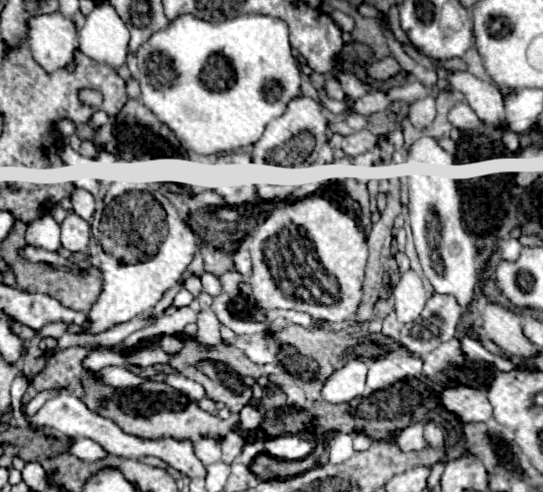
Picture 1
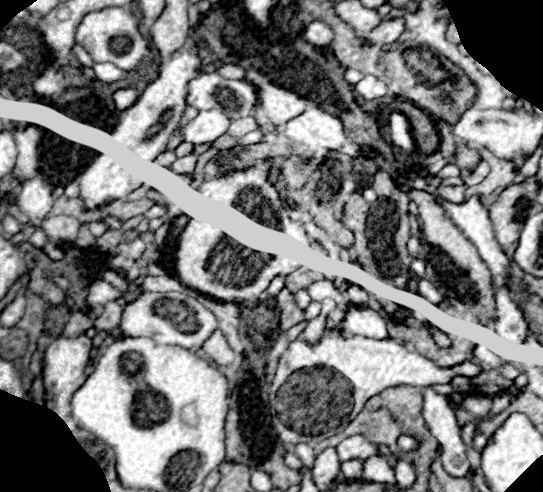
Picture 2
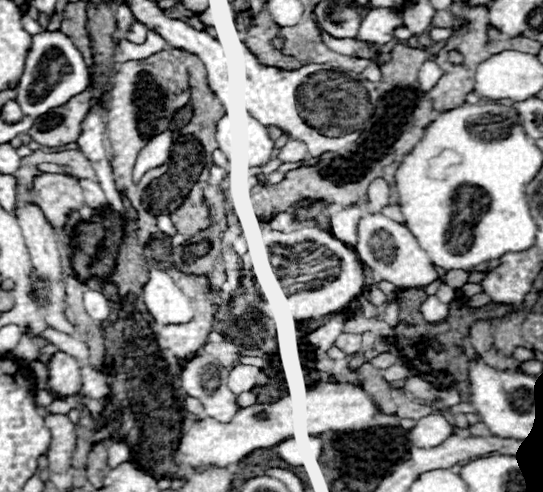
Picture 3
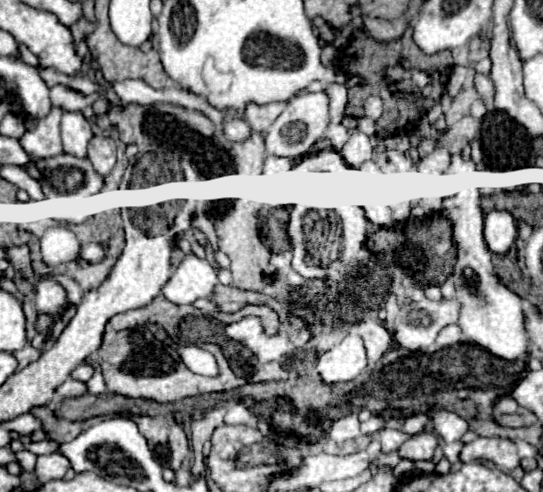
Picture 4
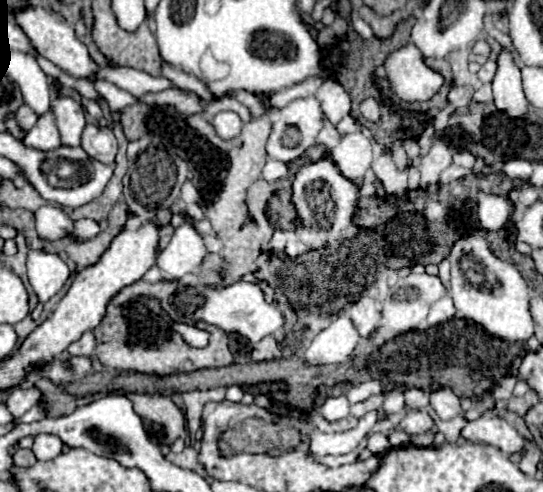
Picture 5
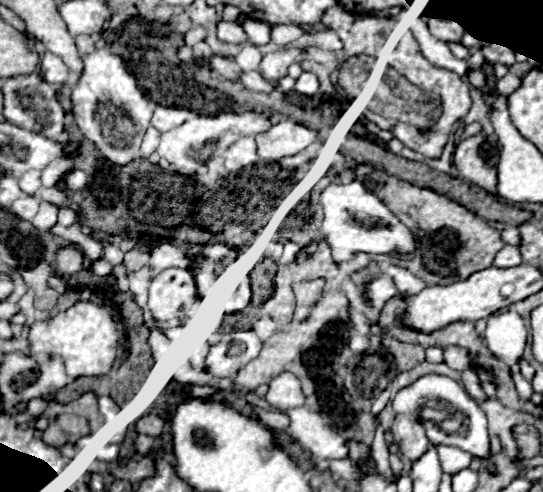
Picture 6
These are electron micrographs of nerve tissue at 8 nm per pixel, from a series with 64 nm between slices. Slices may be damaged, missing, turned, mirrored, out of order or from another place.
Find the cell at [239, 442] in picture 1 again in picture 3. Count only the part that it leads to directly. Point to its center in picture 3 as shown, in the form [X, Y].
[56, 194]

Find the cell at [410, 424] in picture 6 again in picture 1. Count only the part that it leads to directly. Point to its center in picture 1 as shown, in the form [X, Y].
[76, 233]

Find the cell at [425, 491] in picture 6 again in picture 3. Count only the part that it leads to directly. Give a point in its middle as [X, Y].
[377, 27]

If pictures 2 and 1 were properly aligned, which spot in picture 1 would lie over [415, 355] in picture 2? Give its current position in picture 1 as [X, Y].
[108, 331]

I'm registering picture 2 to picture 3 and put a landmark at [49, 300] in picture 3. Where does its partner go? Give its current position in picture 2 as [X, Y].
[412, 64]

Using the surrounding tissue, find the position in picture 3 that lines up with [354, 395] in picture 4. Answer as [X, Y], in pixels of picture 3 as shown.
[128, 309]

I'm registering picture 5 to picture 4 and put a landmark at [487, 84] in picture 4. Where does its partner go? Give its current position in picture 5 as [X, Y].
[486, 86]

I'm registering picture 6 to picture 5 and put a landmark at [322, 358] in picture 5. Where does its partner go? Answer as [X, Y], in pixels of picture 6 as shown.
[293, 132]

